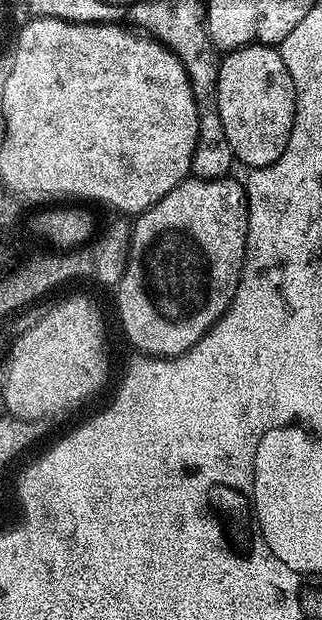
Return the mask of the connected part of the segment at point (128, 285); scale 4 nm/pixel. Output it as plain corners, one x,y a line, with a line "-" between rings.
188,178
180,182
165,198
161,198
154,206
148,208
145,212
138,213
131,229
131,249
127,255
127,265
125,274
121,274
115,292
115,304
119,307
119,318
117,324
125,328
127,343
132,349
143,352
147,358
174,358
182,356
188,352
203,336
210,332
215,324
219,323
221,317
227,312
227,307
239,289
239,281
243,279
243,263
247,261
247,217
249,215
249,197
245,191
244,185
239,184
232,178
222,180
201,180
198,178

